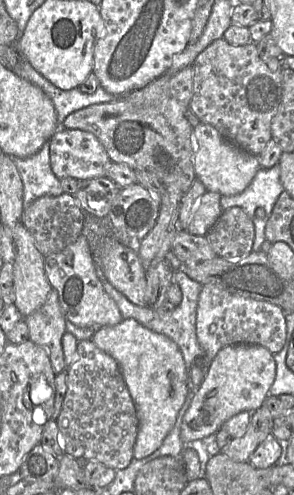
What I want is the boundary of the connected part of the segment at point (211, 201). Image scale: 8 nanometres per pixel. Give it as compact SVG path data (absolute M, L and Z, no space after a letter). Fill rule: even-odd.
M208 191L200 197L193 208L191 221L187 227L190 234L195 236L207 235L223 212L220 199L220 194Z

